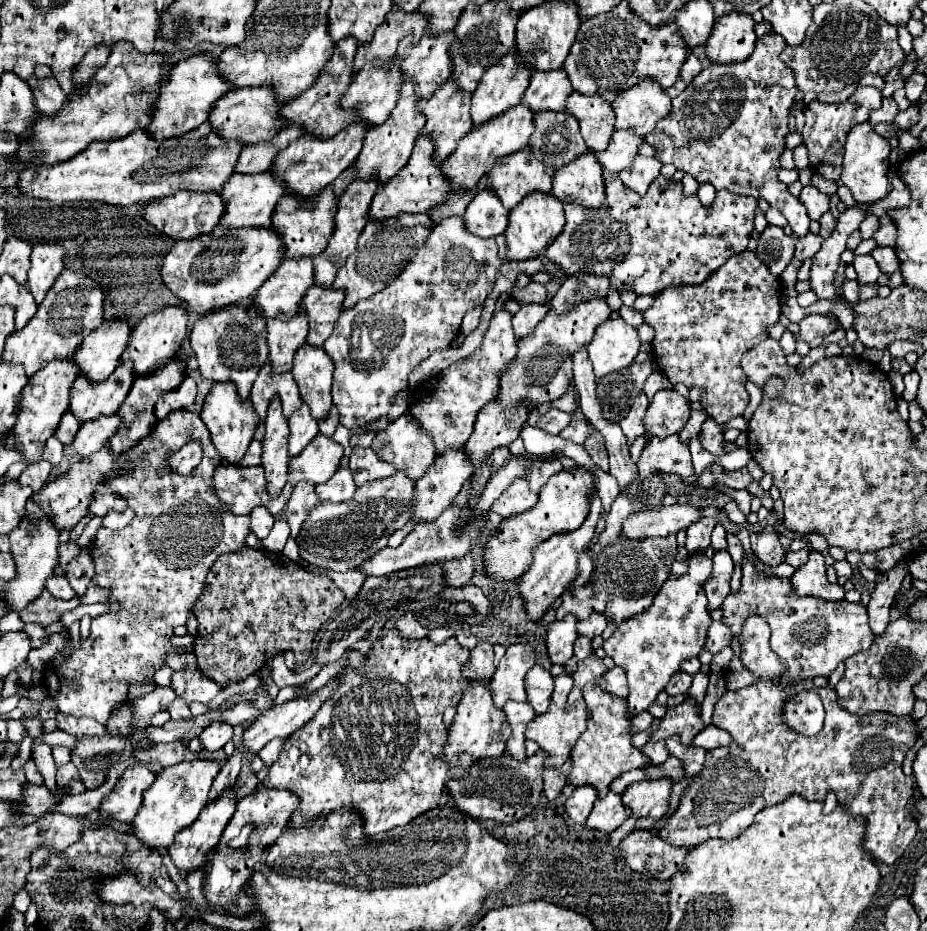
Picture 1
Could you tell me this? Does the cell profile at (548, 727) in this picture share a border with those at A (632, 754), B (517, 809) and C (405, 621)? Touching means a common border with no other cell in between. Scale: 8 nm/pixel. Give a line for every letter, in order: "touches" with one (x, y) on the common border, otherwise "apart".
A: touches (585, 727)
B: touches (546, 758)
C: apart

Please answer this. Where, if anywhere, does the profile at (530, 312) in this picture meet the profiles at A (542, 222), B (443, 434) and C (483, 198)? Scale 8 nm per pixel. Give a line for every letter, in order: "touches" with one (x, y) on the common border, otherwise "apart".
A: apart
B: touches (512, 327)
C: apart

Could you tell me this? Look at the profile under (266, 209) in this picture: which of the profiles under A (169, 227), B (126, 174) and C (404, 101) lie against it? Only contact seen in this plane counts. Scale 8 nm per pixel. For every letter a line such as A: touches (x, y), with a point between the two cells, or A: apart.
A: touches (224, 205)
B: touches (225, 182)
C: apart

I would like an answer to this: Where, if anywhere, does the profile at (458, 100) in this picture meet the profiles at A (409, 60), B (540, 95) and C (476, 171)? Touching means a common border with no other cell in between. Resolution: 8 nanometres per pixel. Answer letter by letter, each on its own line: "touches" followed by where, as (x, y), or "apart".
A: touches (435, 90)
B: apart
C: touches (457, 142)

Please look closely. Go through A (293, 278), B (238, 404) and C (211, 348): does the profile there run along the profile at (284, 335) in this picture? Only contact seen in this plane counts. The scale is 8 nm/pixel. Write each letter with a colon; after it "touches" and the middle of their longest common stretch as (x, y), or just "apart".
A: touches (283, 317)
B: apart
C: touches (267, 339)

